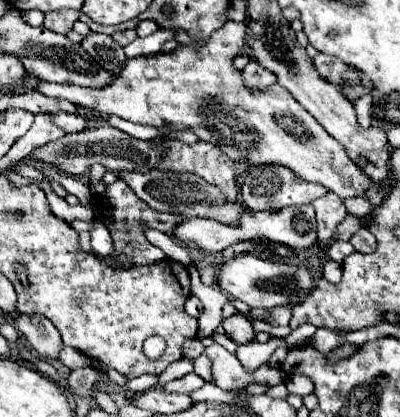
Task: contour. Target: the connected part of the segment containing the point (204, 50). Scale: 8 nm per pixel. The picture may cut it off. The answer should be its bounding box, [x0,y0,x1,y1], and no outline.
[36,21,374,199]

